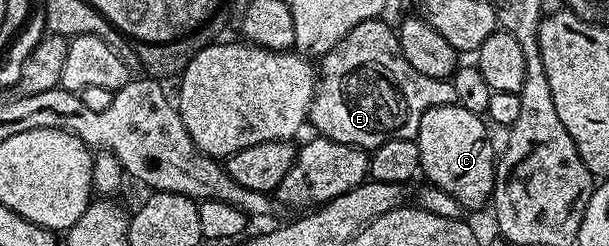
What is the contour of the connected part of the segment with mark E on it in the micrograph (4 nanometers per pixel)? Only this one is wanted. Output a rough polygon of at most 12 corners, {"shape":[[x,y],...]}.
{"shape":[[380,18],[318,62],[308,122],[369,152],[415,139],[454,84]]}

